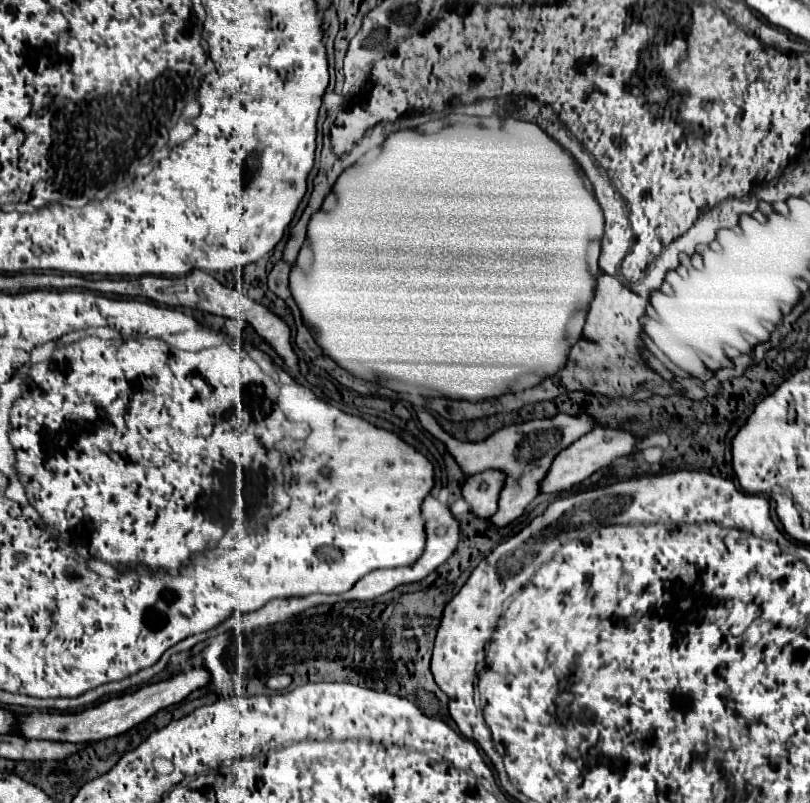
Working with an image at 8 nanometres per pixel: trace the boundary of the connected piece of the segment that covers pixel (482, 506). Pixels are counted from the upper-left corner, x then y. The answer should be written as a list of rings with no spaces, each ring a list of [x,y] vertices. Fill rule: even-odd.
[[[485,470],[471,476],[463,486],[463,498],[479,518],[491,518],[499,506],[499,494],[505,486],[505,472]]]

